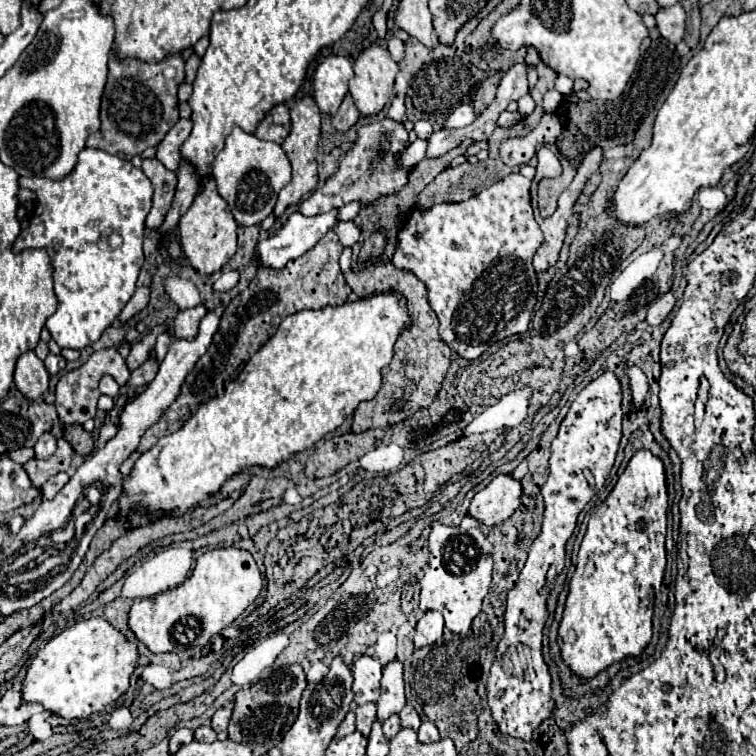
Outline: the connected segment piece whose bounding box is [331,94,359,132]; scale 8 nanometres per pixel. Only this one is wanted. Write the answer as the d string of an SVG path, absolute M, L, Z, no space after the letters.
M347 94L345 100L343 100L343 104L339 106L339 110L337 110L337 114L333 116L331 122L333 122L335 130L345 132L345 130L349 130L357 120L359 120L359 110L357 110L357 106L355 106L351 94Z

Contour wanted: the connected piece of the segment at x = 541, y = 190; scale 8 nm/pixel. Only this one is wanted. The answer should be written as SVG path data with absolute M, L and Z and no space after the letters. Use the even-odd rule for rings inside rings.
M547 145L556 154L561 162L561 176L557 178L545 178L538 185L538 204L541 216L549 218L557 208L557 198L559 194L571 184L575 176L575 168L569 166L569 162L559 153L557 145Z

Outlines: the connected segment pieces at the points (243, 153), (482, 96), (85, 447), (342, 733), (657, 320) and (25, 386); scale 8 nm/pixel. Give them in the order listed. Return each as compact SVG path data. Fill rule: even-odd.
M241 128L231 132L225 148L215 156L211 168L219 194L227 200L237 224L241 226L253 226L267 218L273 212L279 190L291 180L291 164L281 144L261 140Z
M497 72L495 76L489 76L485 82L481 82L481 86L475 94L475 100L473 100L473 110L477 116L495 100L495 90L499 86L499 80L501 80L501 72Z
M73 424L63 428L63 438L71 442L79 456L87 456L93 452L93 436L81 424Z
M349 712L347 716L345 716L345 720L339 724L339 728L337 728L337 738L345 738L347 734L351 734L355 730L355 714L353 712Z
M667 292L667 294L659 296L659 298L655 298L655 300L649 304L649 308L647 308L647 322L649 322L651 326L661 324L661 322L669 316L669 312L673 310L675 302L677 302L677 298L673 296L673 292Z
M27 350L19 356L17 368L15 368L15 386L27 398L39 398L41 394L47 392L49 372L43 360L33 350Z

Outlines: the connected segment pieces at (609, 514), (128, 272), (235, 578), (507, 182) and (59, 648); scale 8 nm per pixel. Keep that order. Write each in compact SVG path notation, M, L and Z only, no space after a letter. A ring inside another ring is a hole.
M639 450L607 500L591 514L559 624L563 660L583 680L617 660L639 656L651 640L653 586L661 584L665 572L667 500L663 462L649 450Z
M85 148L85 150L79 152L77 166L73 168L73 172L67 174L65 178L61 178L61 180L49 180L49 178L40 176L20 177L19 187L31 189L37 194L37 208L35 208L35 212L33 212L33 218L31 218L31 222L29 222L29 228L21 232L17 248L19 248L19 250L23 250L23 248L43 248L43 250L47 250L49 260L51 260L51 266L53 266L53 292L55 292L55 296L57 296L57 300L59 300L59 308L57 308L57 312L55 312L53 316L47 318L45 328L51 332L53 340L55 340L61 348L75 348L75 350L81 350L81 348L85 348L85 346L89 346L91 342L95 342L95 340L101 338L103 330L105 330L109 324L113 324L113 322L117 320L117 316L121 314L123 306L129 302L129 298L131 298L133 292L135 292L135 282L137 282L139 270L141 270L141 266L143 266L143 250L141 250L141 244L143 244L145 218L147 218L147 214L149 214L149 210L151 210L153 186L151 186L149 178L143 174L143 170L141 170L141 168L135 168L129 160L121 160L121 158L111 156L111 154L107 154L107 152L103 152L103 150L97 150L97 148ZM113 232L121 236L121 244L115 246L115 248L113 248L113 244L109 242L109 238L111 238Z
M237 548L211 550L197 558L193 574L181 586L133 602L129 610L129 628L153 654L179 654L195 646L205 646L211 636L227 628L257 600L261 588L263 580L249 552Z
M509 174L465 202L437 204L425 212L413 210L399 232L399 246L393 254L395 268L411 272L425 284L427 300L439 318L441 340L465 360L479 358L491 344L507 336L523 334L531 322L537 294L537 274L531 258L543 242L543 232L533 218L529 186L529 178Z
M89 618L75 622L71 628L65 628L61 634L51 638L29 664L21 688L23 702L37 702L47 712L57 714L65 720L85 720L91 714L97 714L105 706L113 704L129 688L129 676L137 666L137 658L139 656L135 644L129 642L121 632L111 628L111 624L107 624L103 618Z

